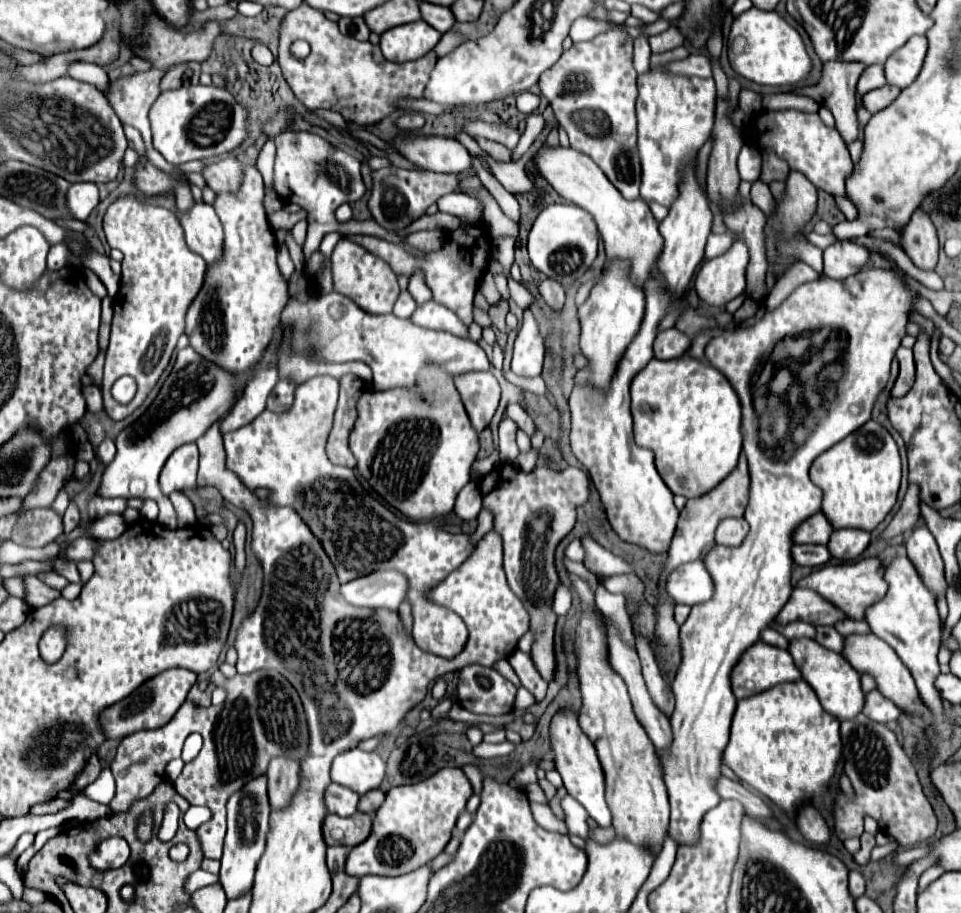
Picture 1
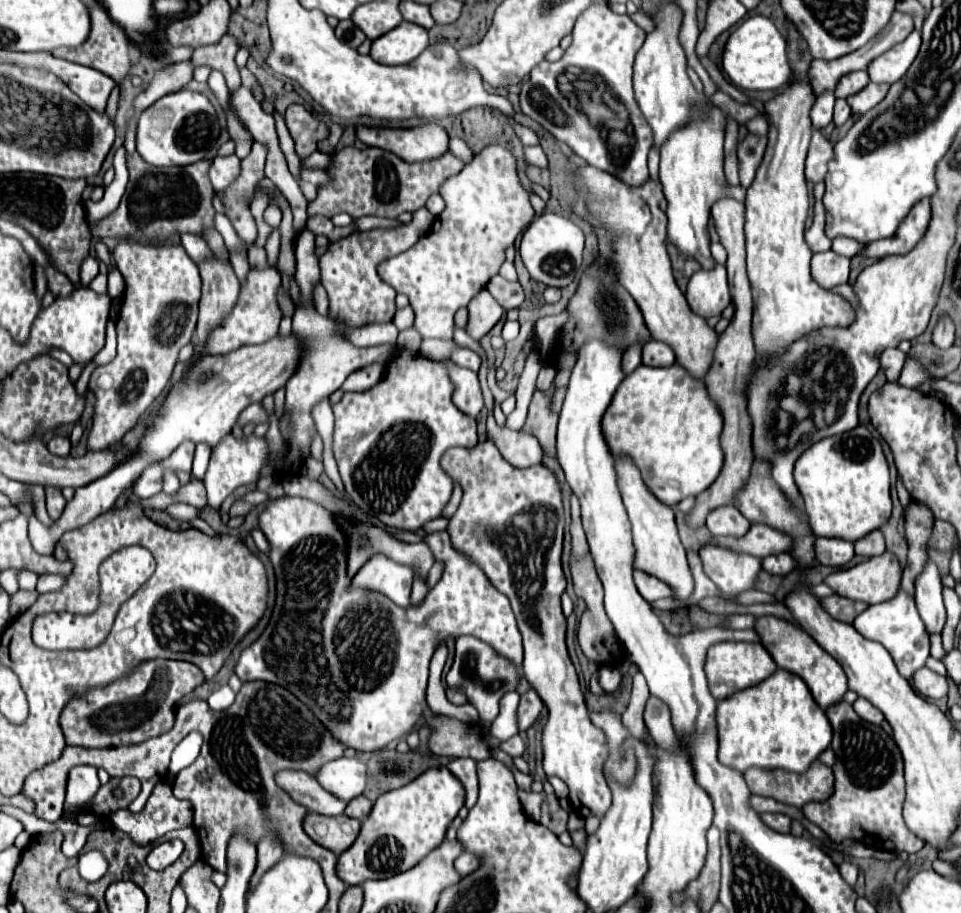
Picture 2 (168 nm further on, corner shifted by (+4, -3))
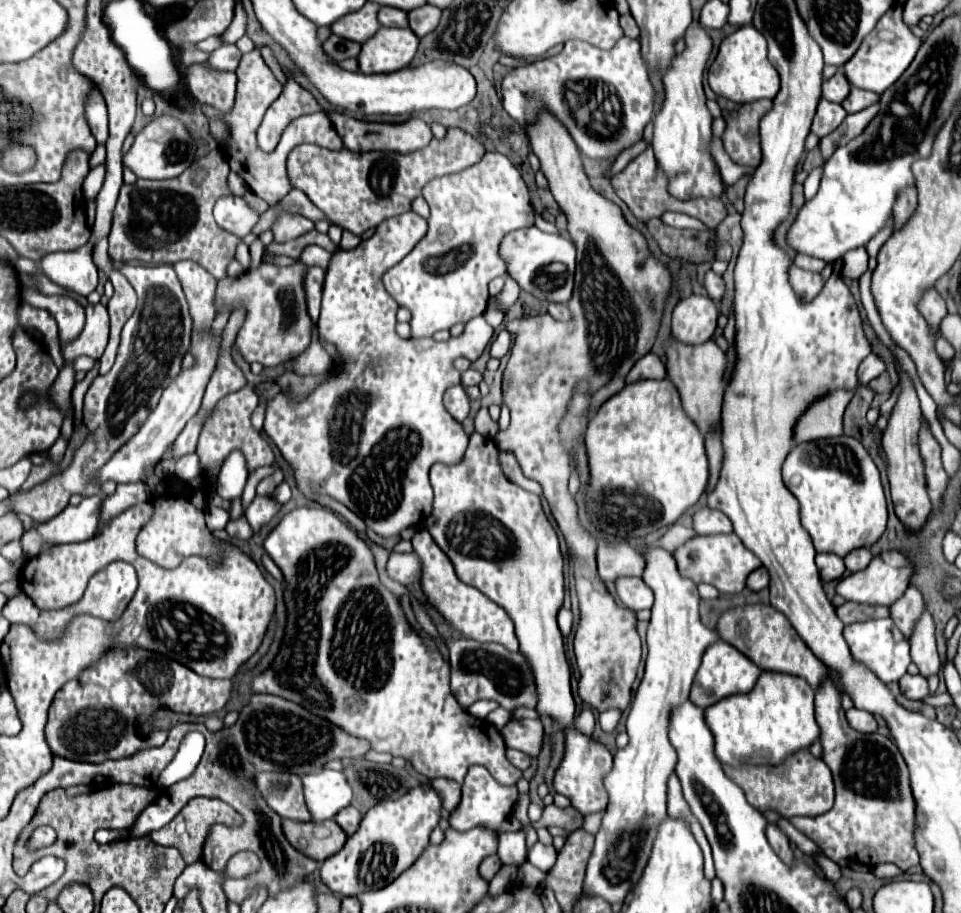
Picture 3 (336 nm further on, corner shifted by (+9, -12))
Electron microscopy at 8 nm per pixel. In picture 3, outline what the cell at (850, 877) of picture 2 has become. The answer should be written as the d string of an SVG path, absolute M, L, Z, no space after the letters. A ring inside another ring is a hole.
M818 854L818 856L816 856L816 860L818 860L820 868L824 870L824 874L826 874L826 878L828 878L830 882L838 882L838 880L842 878L840 866L838 866L836 862L832 862L832 860L830 860L830 858L826 858L824 854Z

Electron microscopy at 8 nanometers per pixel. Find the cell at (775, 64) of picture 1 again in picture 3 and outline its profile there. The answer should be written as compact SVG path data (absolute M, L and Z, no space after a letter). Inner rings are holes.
M742 26L734 34L724 38L718 56L710 66L708 82L718 96L724 96L740 104L762 98L774 98L780 90L780 78L776 68L768 62L766 38L754 26Z

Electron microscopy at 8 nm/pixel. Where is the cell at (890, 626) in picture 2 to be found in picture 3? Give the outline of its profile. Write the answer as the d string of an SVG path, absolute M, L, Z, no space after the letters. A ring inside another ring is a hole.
M880 618L880 620L868 620L868 622L856 622L856 624L848 624L844 628L844 638L850 646L850 652L852 656L866 664L882 682L886 684L892 684L892 682L898 682L908 666L912 664L912 656L910 656L910 644L908 644L908 638L896 630L896 624L892 622L892 618Z

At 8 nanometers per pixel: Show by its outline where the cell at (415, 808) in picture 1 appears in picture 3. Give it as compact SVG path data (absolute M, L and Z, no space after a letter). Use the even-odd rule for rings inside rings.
M416 786L392 802L380 802L368 810L360 828L348 836L344 848L324 860L320 868L322 882L340 896L358 896L366 890L380 890L408 870L430 846L430 832L440 824L442 798L432 786Z

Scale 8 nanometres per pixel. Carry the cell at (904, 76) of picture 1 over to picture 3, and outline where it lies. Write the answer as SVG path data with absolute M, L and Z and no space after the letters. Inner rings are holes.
M900 4L892 6L892 10L888 10L888 14L884 14L884 18L880 18L880 22L872 30L872 34L868 34L868 38L864 38L858 54L846 62L846 66L844 66L846 78L850 80L850 84L854 88L882 94L910 66L910 62L916 56L918 46L920 46L920 38L916 38L908 30L908 26L904 26L904 22L902 22L902 6Z

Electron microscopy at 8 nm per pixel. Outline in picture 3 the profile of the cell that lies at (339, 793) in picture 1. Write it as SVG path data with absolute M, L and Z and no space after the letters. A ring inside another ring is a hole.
M264 772L256 776L258 790L266 798L268 806L282 818L310 822L312 814L304 802L302 780L288 772Z

